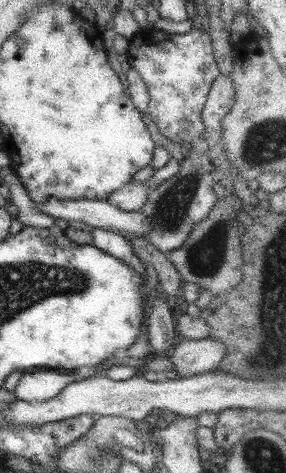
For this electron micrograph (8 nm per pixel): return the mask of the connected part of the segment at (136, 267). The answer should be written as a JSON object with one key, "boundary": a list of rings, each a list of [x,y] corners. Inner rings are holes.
{"boundary":[[[91,228],[89,232],[90,237],[92,237],[92,246],[119,259],[122,263],[128,264],[137,274],[145,276],[142,261],[133,252],[131,243],[127,237],[100,228]]]}

